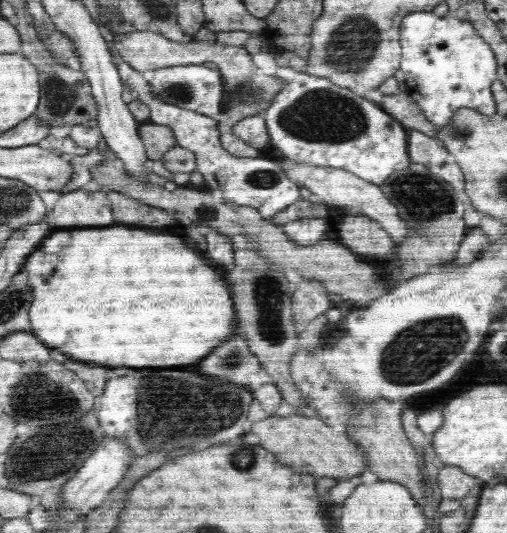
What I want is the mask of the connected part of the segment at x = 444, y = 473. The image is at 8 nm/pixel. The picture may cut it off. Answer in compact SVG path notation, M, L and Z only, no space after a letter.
M439 465L438 488L442 498L462 499L479 481L458 466Z

